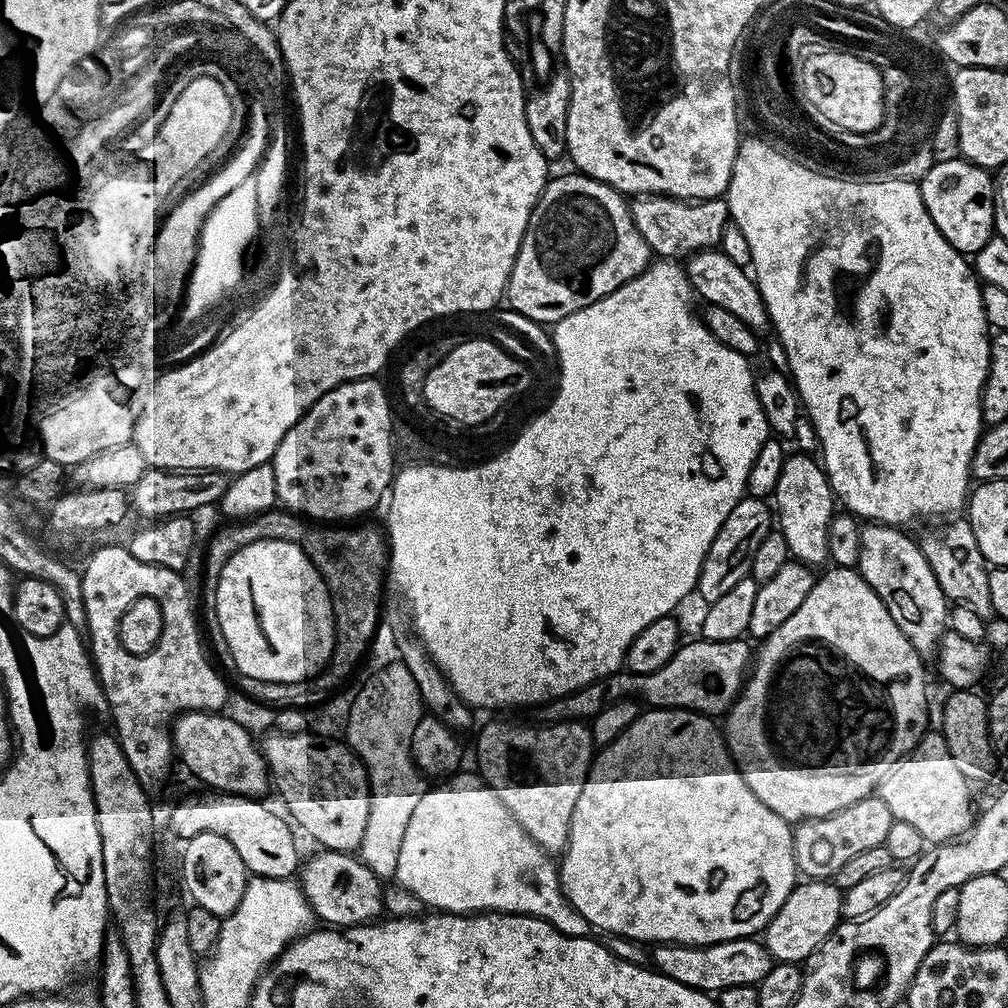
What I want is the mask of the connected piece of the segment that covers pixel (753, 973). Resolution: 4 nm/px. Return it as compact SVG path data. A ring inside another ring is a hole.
M751 936L717 944L657 944L651 952L650 964L655 971L674 978L674 982L682 982L682 986L709 994L718 994L726 986L758 986L770 974L774 963L764 943Z

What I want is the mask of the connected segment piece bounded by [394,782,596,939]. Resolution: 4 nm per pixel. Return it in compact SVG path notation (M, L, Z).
M483 782L475 783L425 791L422 802L418 802L410 818L410 826L406 826L406 838L402 838L395 883L406 886L410 894L418 894L425 906L438 912L513 912L519 916L536 916L550 921L555 929L568 937L591 939L596 929L565 898L560 888L559 871L551 855L522 830L514 814L502 806L502 798L498 798L492 788Z

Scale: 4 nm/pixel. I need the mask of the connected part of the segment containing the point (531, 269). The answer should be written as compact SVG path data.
M572 170L569 176L553 175L548 183L545 184L544 192L540 195L536 209L530 214L530 222L526 226L526 234L522 238L520 249L516 255L516 261L512 267L512 273L508 279L506 304L509 304L517 312L517 317L523 318L525 321L532 321L535 324L557 323L562 318L566 318L570 314L574 314L602 298L606 298L606 294L614 294L614 290L618 290L618 286L638 278L640 274L645 272L649 264L653 263L653 260L654 253L652 247L646 242L646 238L642 238L642 234L638 234L638 226L634 226L634 218L632 217L629 201L621 193L615 192L610 185L598 182L594 178L585 176L576 170Z

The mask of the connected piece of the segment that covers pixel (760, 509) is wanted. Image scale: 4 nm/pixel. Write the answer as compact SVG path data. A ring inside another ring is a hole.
M743 496L726 514L726 522L714 534L714 542L710 542L710 550L706 550L706 558L702 562L702 570L698 574L695 591L700 592L705 605L718 602L738 582L749 579L754 562L754 554L758 554L758 546L762 546L762 538L766 538L774 528L774 512L767 499L759 496Z

